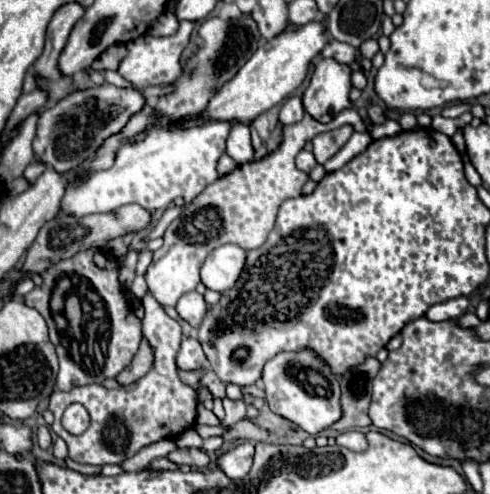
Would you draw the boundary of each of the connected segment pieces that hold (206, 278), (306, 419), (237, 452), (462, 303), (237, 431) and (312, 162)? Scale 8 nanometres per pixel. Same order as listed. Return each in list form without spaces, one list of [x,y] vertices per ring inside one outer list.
[[[237,244],[215,248],[201,266],[201,282],[215,292],[231,290],[245,266],[245,254],[247,252]]]
[[[301,348],[295,352],[279,352],[263,368],[263,386],[269,408],[301,426],[309,434],[317,434],[331,426],[341,416],[339,408],[339,382],[327,362],[315,354],[311,348]]]
[[[239,444],[237,448],[217,456],[217,468],[223,470],[229,478],[243,478],[253,464],[253,452],[253,444]]]
[[[459,296],[459,298],[451,298],[443,304],[435,304],[435,308],[429,308],[425,318],[429,322],[445,322],[445,320],[455,320],[459,316],[463,316],[467,312],[469,306],[469,298]]]
[[[243,418],[239,420],[231,430],[227,430],[223,434],[225,440],[253,440],[253,442],[265,442],[267,440],[267,432],[259,426],[255,426],[251,420]]]
[[[301,150],[301,152],[297,154],[297,168],[299,168],[299,170],[303,170],[303,172],[309,174],[315,166],[317,166],[317,160],[315,160],[315,156],[313,156],[311,152]]]

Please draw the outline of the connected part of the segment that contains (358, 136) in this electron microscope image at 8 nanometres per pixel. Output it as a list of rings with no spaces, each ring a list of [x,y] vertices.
[[[355,132],[355,134],[349,138],[349,142],[347,142],[333,158],[329,158],[329,160],[323,164],[325,172],[335,172],[335,170],[339,170],[341,166],[345,166],[351,158],[355,158],[357,154],[361,154],[361,152],[369,146],[369,142],[371,142],[371,136],[369,136],[369,134]]]

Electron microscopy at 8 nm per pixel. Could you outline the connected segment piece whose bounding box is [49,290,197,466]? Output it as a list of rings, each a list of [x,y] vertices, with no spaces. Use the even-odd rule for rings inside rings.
[[[147,290],[143,300],[145,308],[143,316],[143,336],[155,350],[155,366],[153,370],[133,382],[131,386],[123,386],[117,390],[109,390],[101,384],[77,386],[71,392],[55,390],[49,396],[49,410],[55,416],[53,432],[59,434],[69,446],[69,458],[81,464],[105,466],[105,464],[121,464],[125,458],[133,456],[147,444],[153,444],[163,438],[177,438],[183,430],[187,430],[195,422],[197,414],[197,396],[195,390],[181,382],[175,366],[175,356],[181,344],[181,326],[177,320],[169,318],[155,296]],[[71,402],[81,402],[91,414],[91,426],[79,436],[65,432],[61,426],[61,414]]]

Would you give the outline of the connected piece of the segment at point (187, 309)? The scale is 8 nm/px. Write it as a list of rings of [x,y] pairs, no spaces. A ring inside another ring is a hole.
[[[189,292],[183,294],[179,304],[177,304],[177,312],[183,320],[187,320],[191,326],[199,326],[203,322],[203,318],[207,316],[207,302],[199,292]]]

